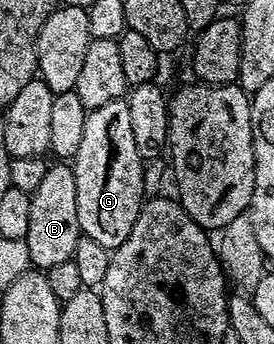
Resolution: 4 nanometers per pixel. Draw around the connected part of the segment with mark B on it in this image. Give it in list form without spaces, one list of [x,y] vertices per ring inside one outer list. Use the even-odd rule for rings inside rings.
[[[55,163],[45,171],[45,179],[31,194],[29,207],[29,231],[26,243],[29,249],[31,265],[40,271],[57,267],[57,263],[65,263],[75,256],[77,239],[81,235],[77,219],[77,183],[75,170],[70,164]]]

